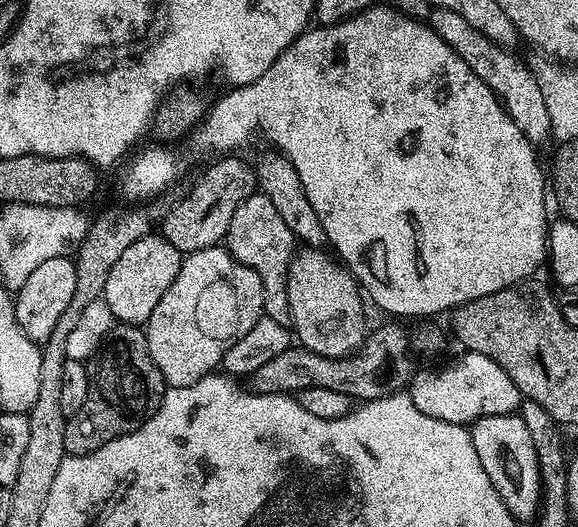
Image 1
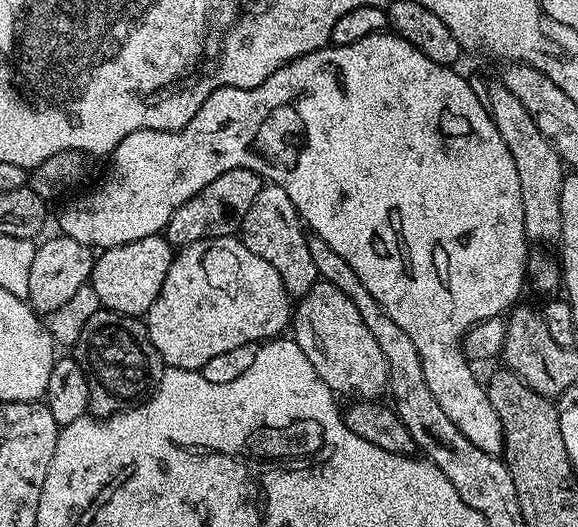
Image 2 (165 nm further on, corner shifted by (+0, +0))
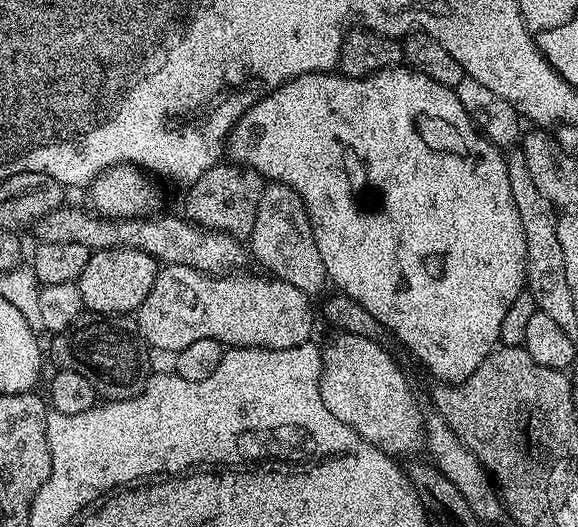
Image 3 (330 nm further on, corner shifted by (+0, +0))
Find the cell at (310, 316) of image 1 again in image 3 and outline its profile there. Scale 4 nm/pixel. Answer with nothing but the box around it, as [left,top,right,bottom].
[320,330,426,457]

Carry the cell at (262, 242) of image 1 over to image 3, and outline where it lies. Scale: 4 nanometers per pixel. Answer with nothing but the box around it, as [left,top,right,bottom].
[250,183,329,298]

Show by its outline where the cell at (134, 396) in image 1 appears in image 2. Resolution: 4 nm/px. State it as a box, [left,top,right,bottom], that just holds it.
[74,310,166,418]

